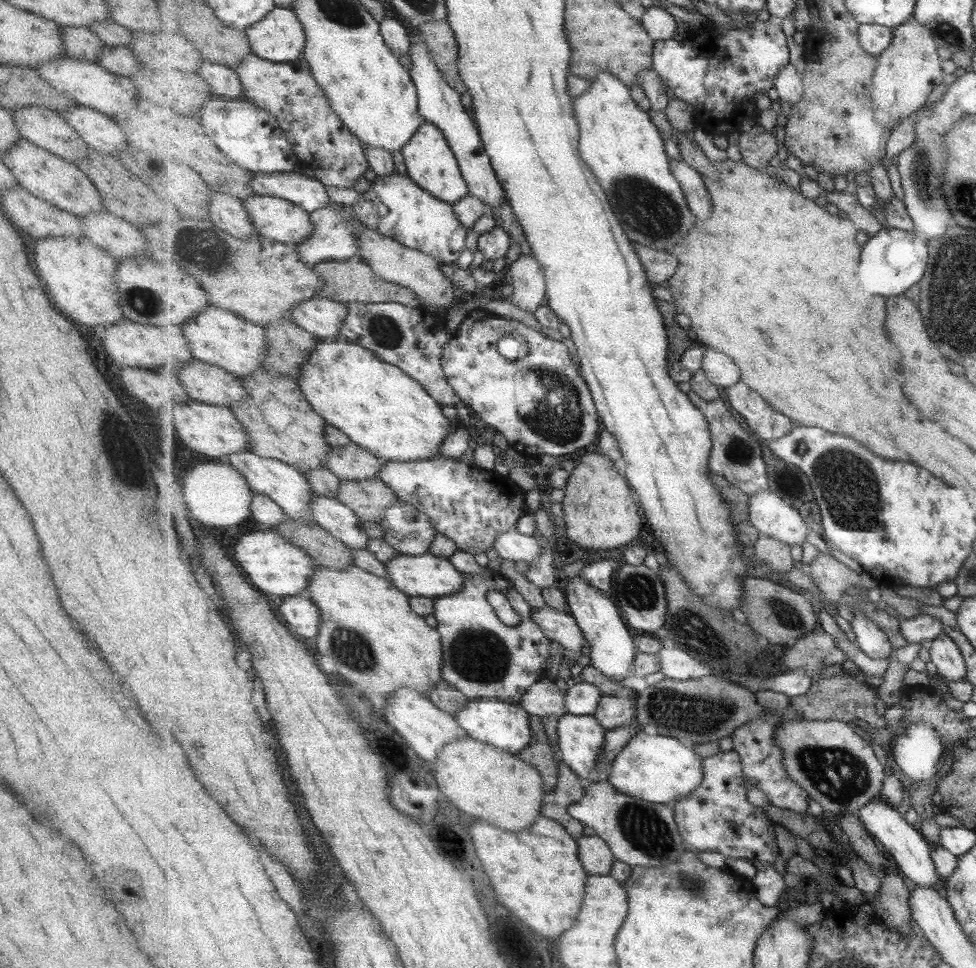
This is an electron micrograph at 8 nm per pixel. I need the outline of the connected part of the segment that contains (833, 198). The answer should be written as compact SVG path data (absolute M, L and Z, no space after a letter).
M834 190L826 195L826 199L838 208L840 214L869 237L874 237L884 229L883 224L861 204L857 196L849 196L849 194Z

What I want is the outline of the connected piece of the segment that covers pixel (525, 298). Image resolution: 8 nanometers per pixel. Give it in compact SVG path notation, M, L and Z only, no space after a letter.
M521 252L516 261L508 263L506 269L514 287L510 301L520 309L535 312L547 298L547 281L542 264L534 254Z

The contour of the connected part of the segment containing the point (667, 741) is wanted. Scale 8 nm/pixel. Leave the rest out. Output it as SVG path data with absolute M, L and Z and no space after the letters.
M638 733L614 758L608 780L627 796L657 804L673 804L689 796L703 782L702 757L690 746L672 736Z

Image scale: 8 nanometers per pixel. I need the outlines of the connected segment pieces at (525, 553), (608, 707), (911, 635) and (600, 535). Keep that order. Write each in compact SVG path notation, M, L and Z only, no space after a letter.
M516 529L504 530L495 541L496 552L513 563L519 560L530 564L541 554L542 548L534 535L520 534Z
M613 694L603 695L594 717L603 728L614 729L627 724L637 716L636 697L616 698Z
M921 614L912 619L902 618L899 628L908 644L929 644L944 634L944 624L930 614Z
M587 453L576 464L561 502L566 536L581 548L613 550L641 534L645 522L641 506L621 465L598 453Z

